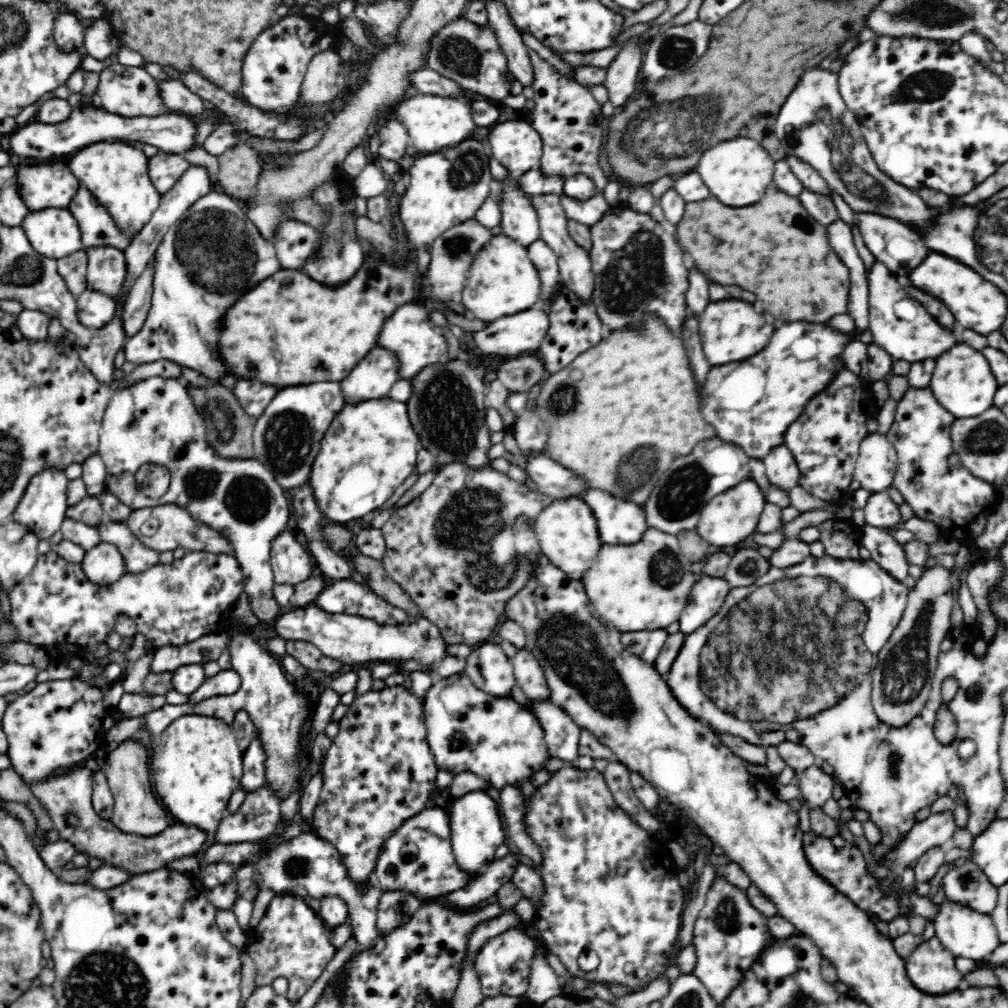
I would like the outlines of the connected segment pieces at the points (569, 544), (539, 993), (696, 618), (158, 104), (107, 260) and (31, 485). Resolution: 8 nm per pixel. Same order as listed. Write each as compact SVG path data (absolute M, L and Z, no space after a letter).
M579 496L555 500L556 502L552 502L542 510L542 514L538 515L534 522L534 530L540 540L539 546L545 554L544 559L560 570L564 570L570 578L580 580L590 570L592 560L596 558L602 546L596 518L590 506L586 506L586 502L582 502Z
M545 951L538 952L530 964L530 976L528 978L527 998L538 1004L546 1000L562 995L564 983L562 978L554 973L554 969L548 963Z
M702 576L694 584L688 606L682 610L680 616L680 632L690 634L696 628L704 626L721 610L732 587L725 577Z
M118 61L112 62L100 71L99 78L98 88L94 90L93 98L88 99L88 102L96 104L105 112L124 117L157 116L169 112L158 93L156 79L140 66L126 66Z
M92 246L83 250L88 257L87 284L89 288L117 297L126 274L126 257L122 250L110 246Z
M46 466L40 472L34 472L34 476L30 478L22 498L18 500L18 506L13 510L12 518L16 522L21 522L29 528L38 538L50 538L56 530L60 530L62 522L64 522L66 508L69 506L67 501L67 484L69 482L64 468L57 466Z

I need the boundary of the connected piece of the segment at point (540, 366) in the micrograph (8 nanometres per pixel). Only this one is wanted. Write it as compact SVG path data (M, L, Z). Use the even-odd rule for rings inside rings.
M529 351L502 363L496 372L496 378L509 391L524 392L542 382L547 373L538 351Z

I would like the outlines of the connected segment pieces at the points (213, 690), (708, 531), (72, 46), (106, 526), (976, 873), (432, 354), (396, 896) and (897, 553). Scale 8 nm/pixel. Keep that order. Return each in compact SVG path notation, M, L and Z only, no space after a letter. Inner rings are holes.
M232 670L219 671L212 677L208 677L196 692L189 695L189 702L200 702L215 697L217 699L235 693L241 685L240 675Z
M742 480L740 484L732 486L715 496L706 503L702 509L702 516L698 521L698 534L708 544L716 546L732 546L737 545L742 540L746 540L750 534L756 532L756 524L758 518L762 514L762 508L766 504L765 496L760 486L754 480Z
M66 9L56 14L53 37L62 53L73 53L83 47L85 32L78 20L78 15Z
M98 520L96 528L102 542L114 545L122 553L128 573L140 573L158 564L158 553L144 546L124 521Z
M969 860L964 866L952 868L941 880L946 900L970 907L982 914L991 914L996 906L998 889L988 881L984 872Z
M419 302L406 304L406 306L398 308L396 314L390 316L390 320L382 326L377 344L388 348L388 350L398 352L400 362L402 362L402 368L400 368L402 378L412 378L422 368L426 368L430 364L444 363L444 358L448 354L446 337L442 336L430 323L430 308L426 310L426 306L424 307L424 304Z
M386 890L378 903L377 927L381 934L408 922L423 900L407 890Z
M865 523L858 531L861 546L871 552L877 562L890 576L901 581L908 576L909 563L903 544L896 541L893 532Z

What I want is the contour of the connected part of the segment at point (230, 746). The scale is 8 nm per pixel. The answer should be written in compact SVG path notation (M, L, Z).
M192 714L176 718L162 733L166 744L154 746L150 752L150 765L156 792L160 795L164 807L173 814L180 823L194 825L214 837L220 820L226 814L230 797L241 784L243 775L244 753L238 749L236 735L230 725L215 717Z

